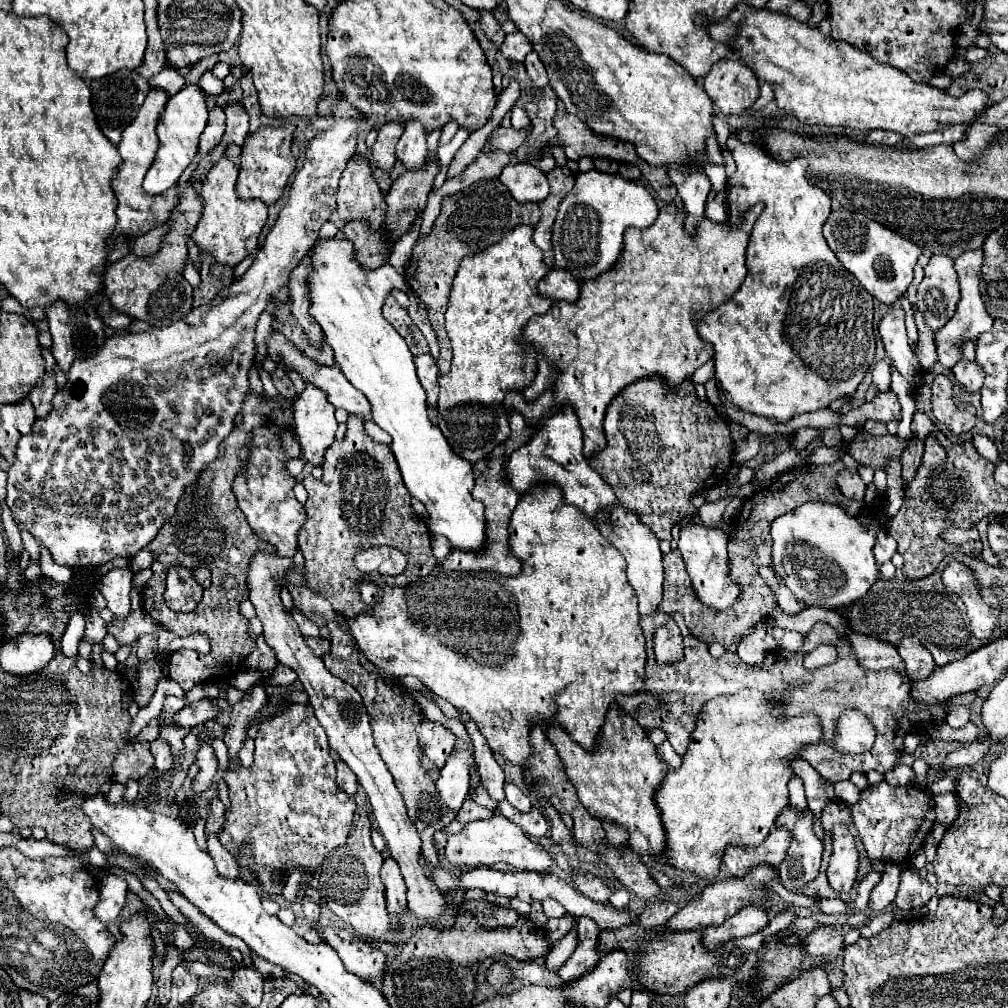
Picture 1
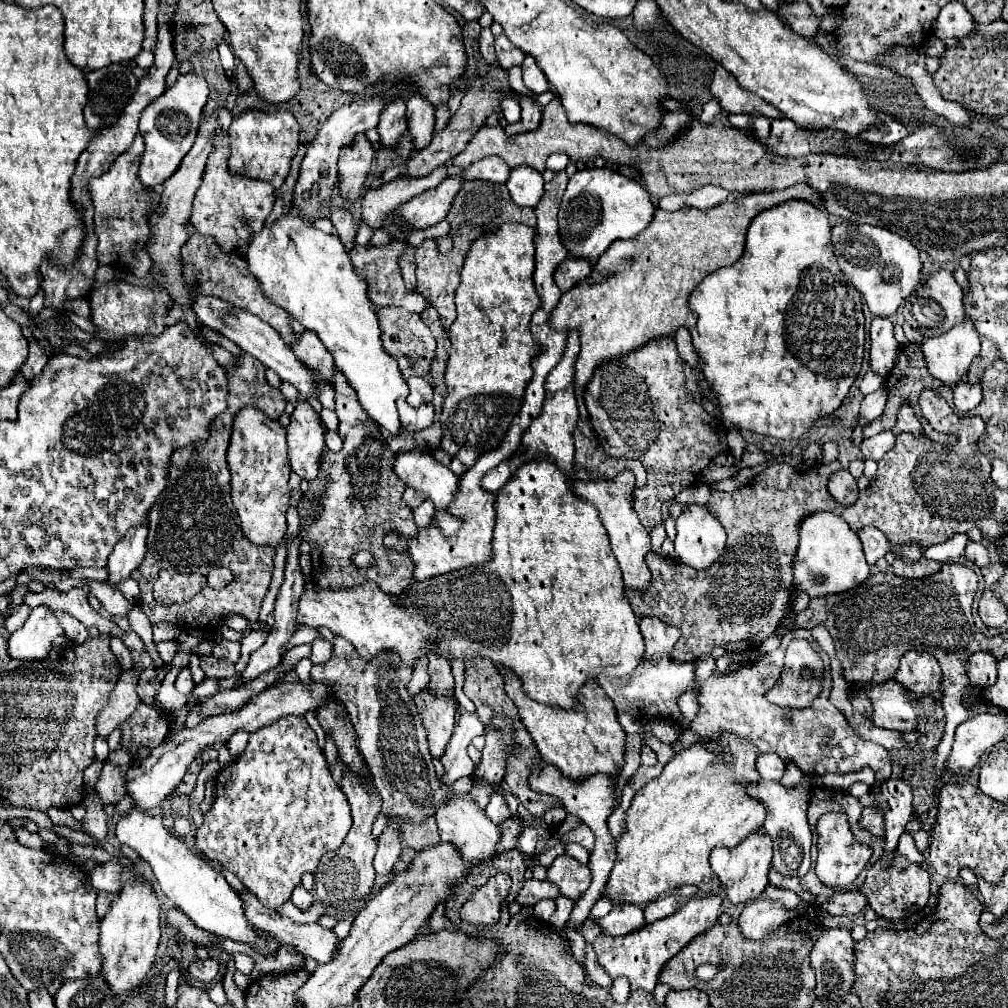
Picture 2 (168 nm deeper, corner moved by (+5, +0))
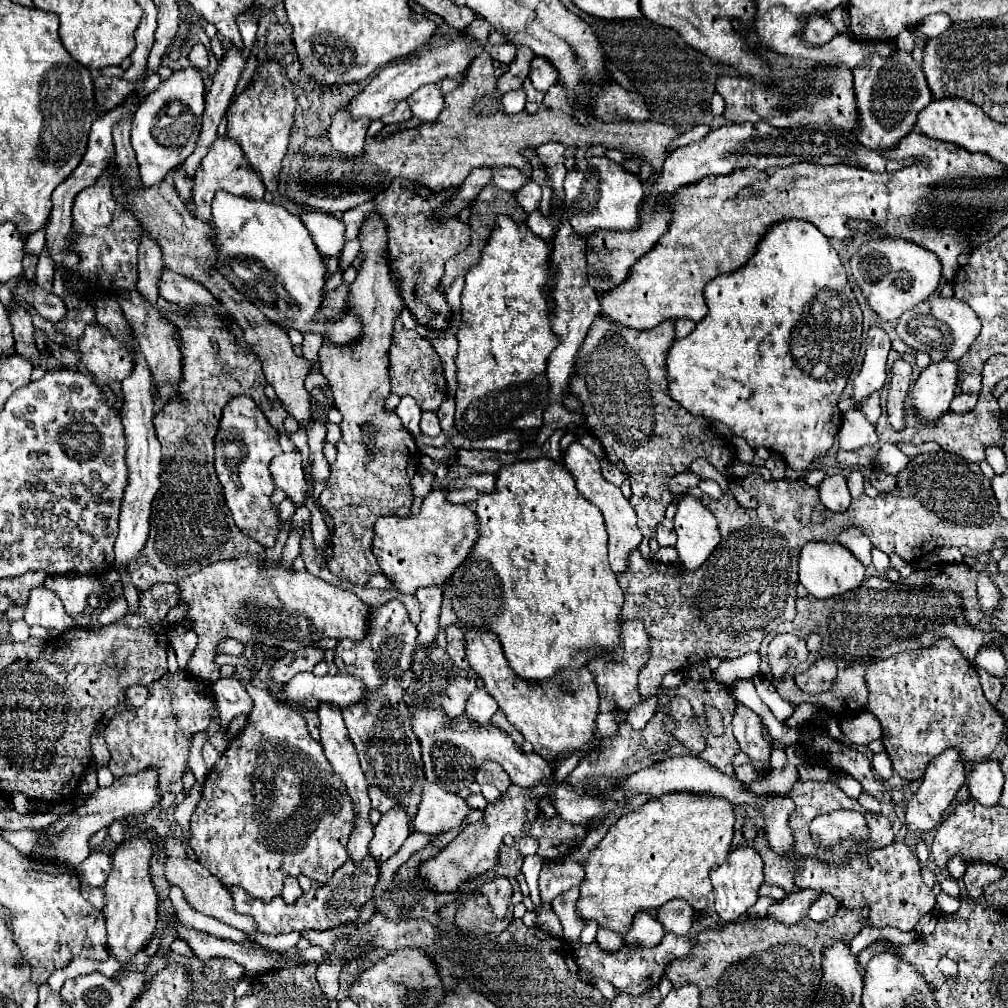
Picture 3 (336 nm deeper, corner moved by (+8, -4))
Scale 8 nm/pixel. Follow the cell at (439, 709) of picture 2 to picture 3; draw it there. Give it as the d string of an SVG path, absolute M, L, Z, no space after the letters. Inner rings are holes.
M438 642L430 646L418 646L414 650L412 666L410 666L414 680L408 688L408 698L414 706L432 706L432 708L444 708L450 718L456 718L464 712L466 700L472 694L472 690L478 688L478 674L470 668L458 668L446 654Z

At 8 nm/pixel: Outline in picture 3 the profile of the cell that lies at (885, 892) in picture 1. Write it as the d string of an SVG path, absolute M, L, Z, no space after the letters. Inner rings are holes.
M822 894L822 896L812 904L808 916L810 916L810 920L814 920L814 922L826 922L828 918L832 918L832 916L836 914L836 910L838 910L838 900L832 898L830 894Z

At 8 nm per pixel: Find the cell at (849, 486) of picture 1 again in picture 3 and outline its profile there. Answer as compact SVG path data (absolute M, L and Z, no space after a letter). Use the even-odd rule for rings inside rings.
M842 474L826 476L820 484L820 500L822 504L832 512L844 512L848 510L852 498L846 486L846 478Z

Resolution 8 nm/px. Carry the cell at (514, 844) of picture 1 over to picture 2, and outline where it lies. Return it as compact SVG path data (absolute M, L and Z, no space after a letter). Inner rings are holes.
M469 794L449 796L447 804L437 808L435 818L437 818L441 840L451 842L457 848L457 852L463 860L483 862L483 860L491 860L493 854L497 852L497 844L499 844L499 838L501 838L499 824L491 822L491 818L485 814L485 810L477 808L475 802L469 798Z

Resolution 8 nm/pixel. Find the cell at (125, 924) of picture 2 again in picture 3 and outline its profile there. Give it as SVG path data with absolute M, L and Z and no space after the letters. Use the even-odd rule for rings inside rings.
M144 832L124 840L112 854L112 874L104 884L106 906L102 912L108 928L108 952L118 960L134 958L154 936L158 926L158 894L150 878L150 860L152 840L148 840Z

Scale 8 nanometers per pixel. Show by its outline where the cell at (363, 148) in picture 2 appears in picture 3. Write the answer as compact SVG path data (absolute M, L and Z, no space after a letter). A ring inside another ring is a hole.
M342 106L338 112L334 112L332 124L328 128L328 136L332 146L344 154L344 156L360 156L364 152L364 140L366 130L370 126L370 118L352 118L348 114L348 106Z

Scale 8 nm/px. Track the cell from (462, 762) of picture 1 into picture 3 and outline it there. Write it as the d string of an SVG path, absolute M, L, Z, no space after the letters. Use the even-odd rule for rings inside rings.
M480 686L478 690L472 692L472 696L468 698L468 704L466 704L466 712L480 724L486 724L498 710L498 704L496 700L486 692L484 686Z

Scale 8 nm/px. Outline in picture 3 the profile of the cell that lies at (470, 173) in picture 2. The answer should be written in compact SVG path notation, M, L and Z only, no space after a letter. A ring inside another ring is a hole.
M496 168L492 180L506 192L516 192L524 186L524 182L528 182L528 178L524 178L524 174L516 168Z

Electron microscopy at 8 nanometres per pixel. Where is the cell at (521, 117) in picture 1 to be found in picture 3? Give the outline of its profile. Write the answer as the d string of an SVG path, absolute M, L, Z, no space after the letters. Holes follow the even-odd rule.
M524 88L510 90L510 92L506 92L504 98L502 98L502 106L504 106L504 112L506 112L506 114L522 112L522 110L524 110L524 104L526 104L526 92L524 92Z

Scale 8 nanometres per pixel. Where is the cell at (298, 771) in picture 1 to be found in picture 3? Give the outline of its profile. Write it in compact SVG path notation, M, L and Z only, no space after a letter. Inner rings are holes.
M248 684L246 690L254 700L254 708L248 714L244 730L236 734L220 762L206 776L202 800L190 820L190 846L198 862L220 882L226 886L240 886L252 898L270 900L282 892L286 876L306 874L314 882L328 882L334 870L348 860L346 842L348 834L352 834L356 814L352 798L348 798L348 792L344 790L344 800L340 802L338 812L324 812L312 818L314 802L326 796L330 790L326 782L336 776L324 756L322 744L310 736L306 720L296 708L276 702L276 696L270 690L260 690Z

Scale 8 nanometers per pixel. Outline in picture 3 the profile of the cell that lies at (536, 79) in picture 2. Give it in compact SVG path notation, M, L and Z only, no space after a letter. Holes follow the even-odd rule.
M534 58L530 68L530 78L536 90L546 92L558 80L558 72L552 66L552 62L548 62L546 58Z

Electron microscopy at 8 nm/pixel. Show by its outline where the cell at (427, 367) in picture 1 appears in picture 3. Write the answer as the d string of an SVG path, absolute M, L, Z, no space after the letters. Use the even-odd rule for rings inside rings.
M402 396L402 400L400 400L400 404L396 406L396 414L400 416L400 420L402 420L402 426L412 434L412 436L420 436L422 432L420 432L420 414L422 414L422 410L420 410L420 406L416 404L416 402L412 402L414 398L410 398L410 396Z

